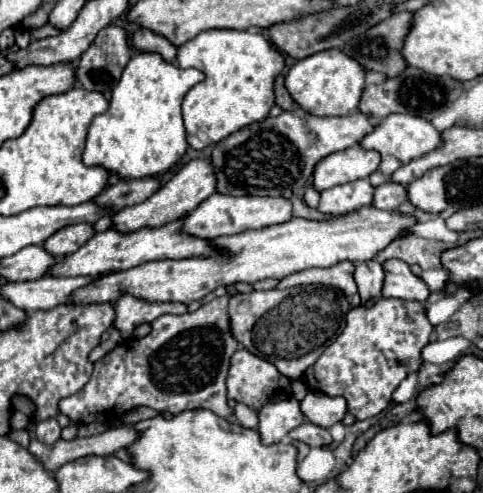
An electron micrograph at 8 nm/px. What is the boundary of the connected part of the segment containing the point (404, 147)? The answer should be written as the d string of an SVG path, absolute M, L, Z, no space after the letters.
M389 114L381 122L377 122L373 132L367 134L359 144L365 150L377 150L381 154L379 170L389 178L399 166L403 166L403 164L407 164L407 162L435 150L437 146L441 146L441 134L433 128L433 124L429 120L421 120L419 116Z

